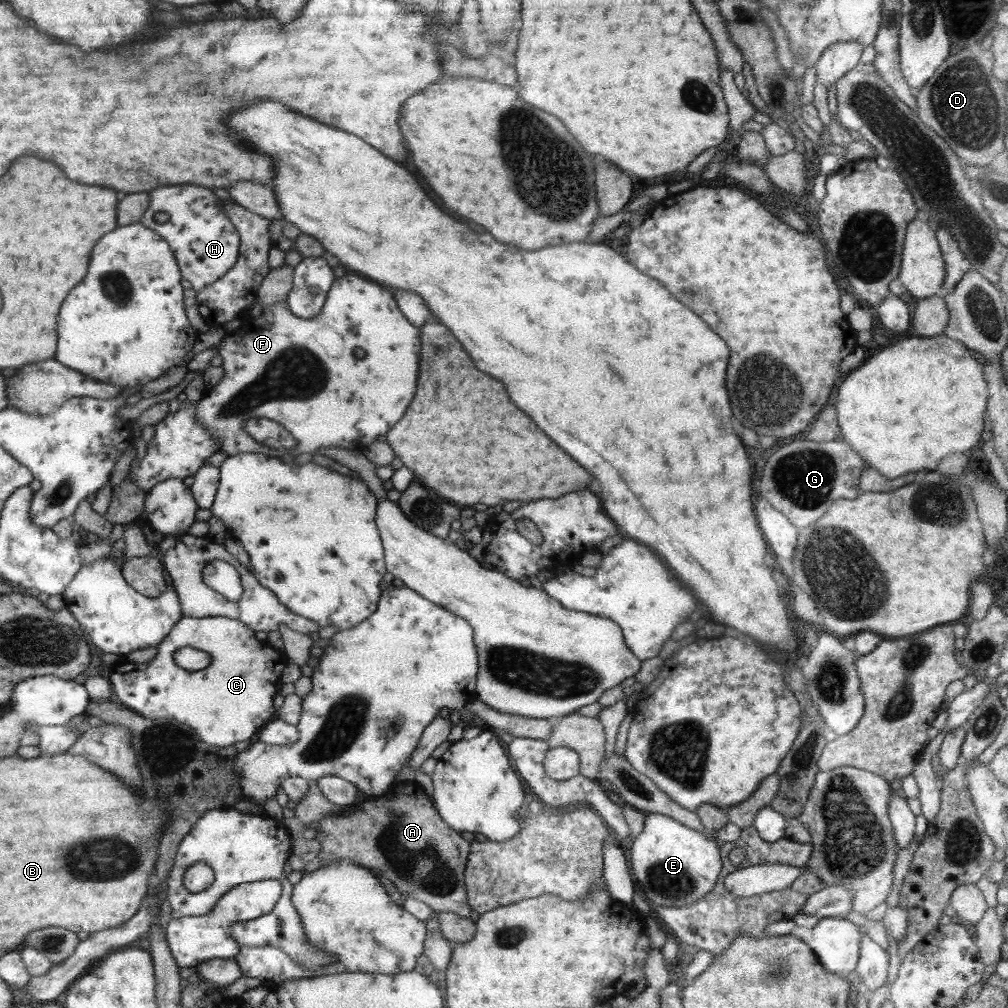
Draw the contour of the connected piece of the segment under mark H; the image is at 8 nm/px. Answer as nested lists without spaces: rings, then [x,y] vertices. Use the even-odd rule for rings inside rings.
[[[192,184],[156,188],[150,194],[150,208],[142,216],[141,222],[146,228],[157,232],[169,244],[170,250],[178,263],[181,275],[191,282],[192,289],[197,293],[204,290],[210,283],[216,282],[221,276],[224,276],[228,272],[228,269],[232,268],[238,260],[240,246],[239,234],[232,221],[223,211],[221,200],[216,198],[214,192],[210,192],[208,188],[192,186]],[[158,212],[166,212],[168,214],[168,221],[162,222],[162,224],[157,222],[154,216]]]

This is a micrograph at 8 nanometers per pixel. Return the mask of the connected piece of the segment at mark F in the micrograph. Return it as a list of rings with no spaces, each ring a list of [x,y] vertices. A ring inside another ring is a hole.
[[[346,272],[346,275],[335,278],[330,290],[328,291],[326,300],[324,301],[322,310],[312,319],[300,318],[294,316],[285,302],[279,302],[273,305],[266,305],[259,317],[252,317],[248,323],[242,324],[238,331],[235,331],[228,339],[222,340],[218,344],[218,355],[222,357],[222,368],[224,374],[214,388],[206,389],[203,398],[198,402],[195,408],[195,417],[201,422],[213,436],[219,438],[220,452],[219,457],[232,457],[235,454],[244,453],[261,453],[267,456],[276,456],[276,452],[270,447],[265,447],[262,443],[256,442],[244,429],[243,424],[249,418],[267,418],[281,424],[292,436],[298,441],[298,446],[294,450],[290,450],[292,456],[298,454],[314,454],[320,448],[346,448],[346,450],[360,450],[366,448],[372,442],[376,442],[376,438],[380,434],[386,434],[390,430],[390,426],[394,426],[406,412],[408,404],[412,402],[414,394],[416,394],[416,380],[418,380],[418,360],[420,348],[420,329],[412,326],[411,322],[402,314],[397,307],[397,302],[393,297],[393,292],[388,287],[383,287],[378,283],[370,282],[367,278],[360,276],[354,272]]]

